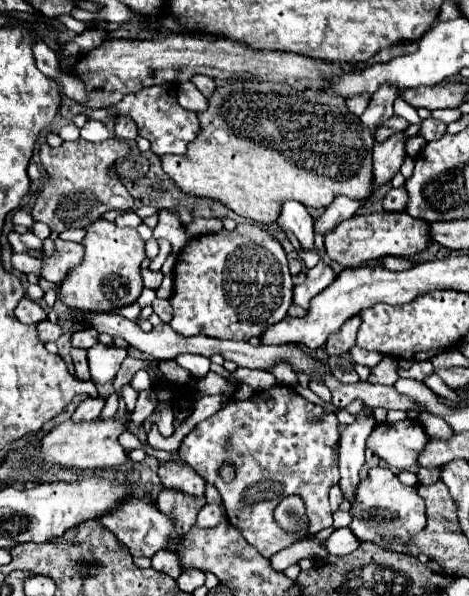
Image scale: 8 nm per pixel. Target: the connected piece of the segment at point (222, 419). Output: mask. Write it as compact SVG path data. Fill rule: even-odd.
M274 385L272 389L256 391L248 401L230 399L222 411L198 423L192 433L182 439L178 457L218 489L228 521L242 537L256 547L262 557L272 557L294 543L272 517L274 507L286 495L294 493L304 499L312 533L332 525L328 489L340 479L338 457L332 451L336 441L338 417L334 413L324 415L320 405L306 401L292 387ZM316 419L320 419L320 423L314 423ZM224 461L236 467L234 483L224 483L218 477L218 467Z

